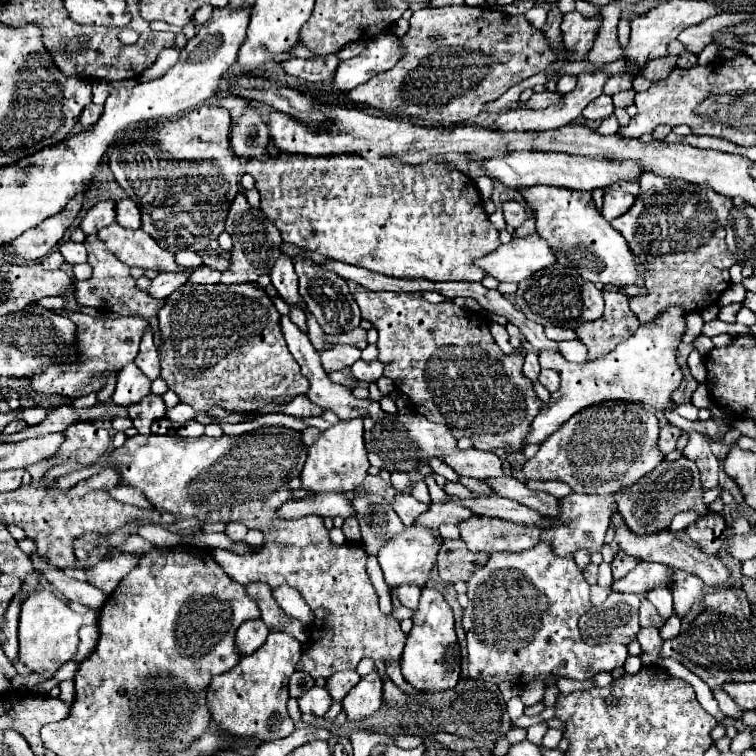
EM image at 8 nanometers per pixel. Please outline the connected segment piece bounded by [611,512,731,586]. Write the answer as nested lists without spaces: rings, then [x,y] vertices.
[[[613,512],[611,522],[613,522],[613,528],[615,528],[615,542],[627,554],[631,554],[635,558],[641,558],[641,560],[647,560],[647,562],[659,562],[659,564],[665,564],[665,566],[687,570],[691,574],[697,574],[709,586],[729,586],[731,584],[729,570],[723,566],[723,562],[717,556],[707,556],[701,550],[697,550],[693,546],[687,546],[685,542],[681,542],[679,538],[675,538],[673,534],[669,534],[667,530],[659,532],[659,534],[651,534],[651,536],[637,536],[637,534],[633,534],[627,528],[627,524],[623,522],[623,518],[621,518],[619,512]]]

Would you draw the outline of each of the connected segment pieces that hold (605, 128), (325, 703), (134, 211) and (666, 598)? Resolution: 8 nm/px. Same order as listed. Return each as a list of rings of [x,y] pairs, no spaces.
[[[611,114],[609,118],[605,118],[601,122],[601,126],[597,128],[597,132],[601,132],[601,134],[615,134],[617,130],[619,130],[619,122],[617,122],[617,116],[615,114]]]
[[[313,686],[313,690],[309,690],[309,694],[303,694],[299,698],[299,710],[305,714],[313,714],[313,716],[323,716],[331,706],[331,696],[327,692],[327,688],[319,688]]]
[[[123,198],[117,202],[117,224],[123,228],[131,228],[131,230],[141,228],[139,208],[131,198]]]
[[[657,586],[653,590],[649,590],[645,594],[645,598],[659,610],[659,614],[667,620],[673,614],[673,598],[671,598],[671,590],[665,586]]]

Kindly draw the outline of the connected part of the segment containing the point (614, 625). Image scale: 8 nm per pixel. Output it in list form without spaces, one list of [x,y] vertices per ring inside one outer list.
[[[611,592],[601,606],[593,606],[579,618],[579,630],[593,644],[619,642],[629,644],[639,634],[639,596]]]

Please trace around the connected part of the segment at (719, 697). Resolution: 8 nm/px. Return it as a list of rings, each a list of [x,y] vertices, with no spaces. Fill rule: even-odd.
[[[715,688],[715,690],[713,690],[713,698],[717,700],[719,710],[721,710],[725,716],[731,716],[731,718],[739,718],[739,716],[741,716],[741,708],[739,708],[721,688]]]

